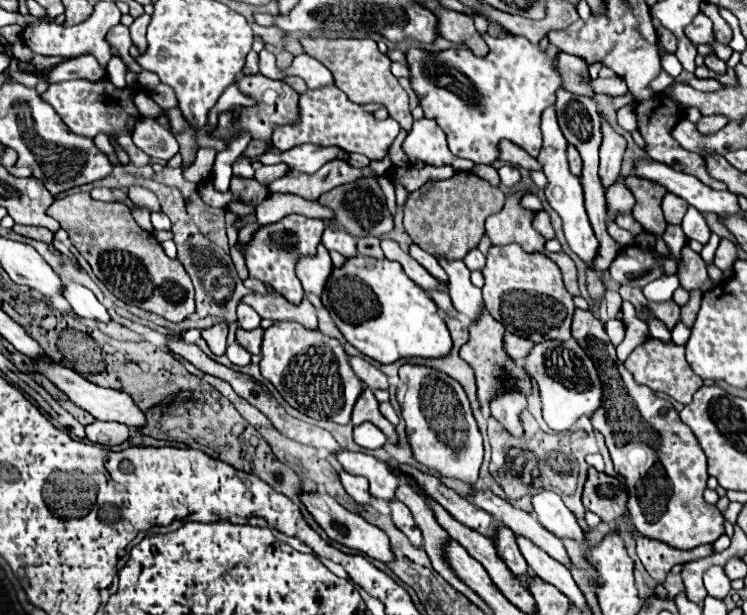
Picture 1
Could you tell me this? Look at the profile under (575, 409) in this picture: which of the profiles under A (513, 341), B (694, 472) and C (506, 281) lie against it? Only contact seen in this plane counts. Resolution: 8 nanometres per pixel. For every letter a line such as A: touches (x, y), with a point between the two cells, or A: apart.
A: touches (527, 354)
B: touches (595, 370)
C: touches (553, 339)

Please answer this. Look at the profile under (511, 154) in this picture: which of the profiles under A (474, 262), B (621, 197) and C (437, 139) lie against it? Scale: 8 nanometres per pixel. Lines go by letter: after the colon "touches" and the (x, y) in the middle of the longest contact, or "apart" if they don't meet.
A: apart
B: apart
C: apart

